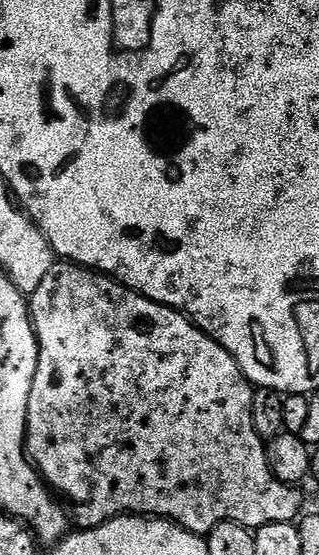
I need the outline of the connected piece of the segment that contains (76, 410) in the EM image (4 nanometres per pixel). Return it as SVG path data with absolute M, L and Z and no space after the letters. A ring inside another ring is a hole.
M65 260L55 261L48 276L44 276L40 288L29 295L28 305L38 337L38 371L30 397L28 450L34 465L38 467L38 473L45 478L46 485L57 491L72 507L73 521L81 529L91 530L113 518L137 514L165 518L168 522L177 522L194 534L205 536L221 522L235 522L256 531L264 524L294 522L303 513L301 489L289 486L275 476L270 467L267 443L262 441L252 424L255 387L244 376L234 357L215 338L209 338L200 327L195 326L186 315L145 298L143 294L123 286L116 278Z

